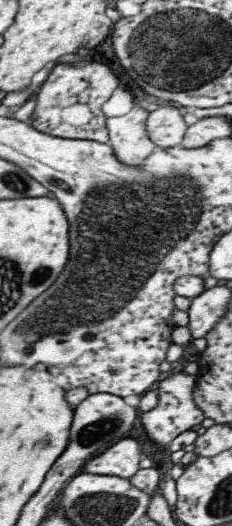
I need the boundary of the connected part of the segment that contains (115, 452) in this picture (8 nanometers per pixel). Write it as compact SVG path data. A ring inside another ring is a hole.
M123 437L101 453L89 458L81 471L93 476L115 476L119 478L131 478L137 470L138 463L143 457L142 448L133 438Z

